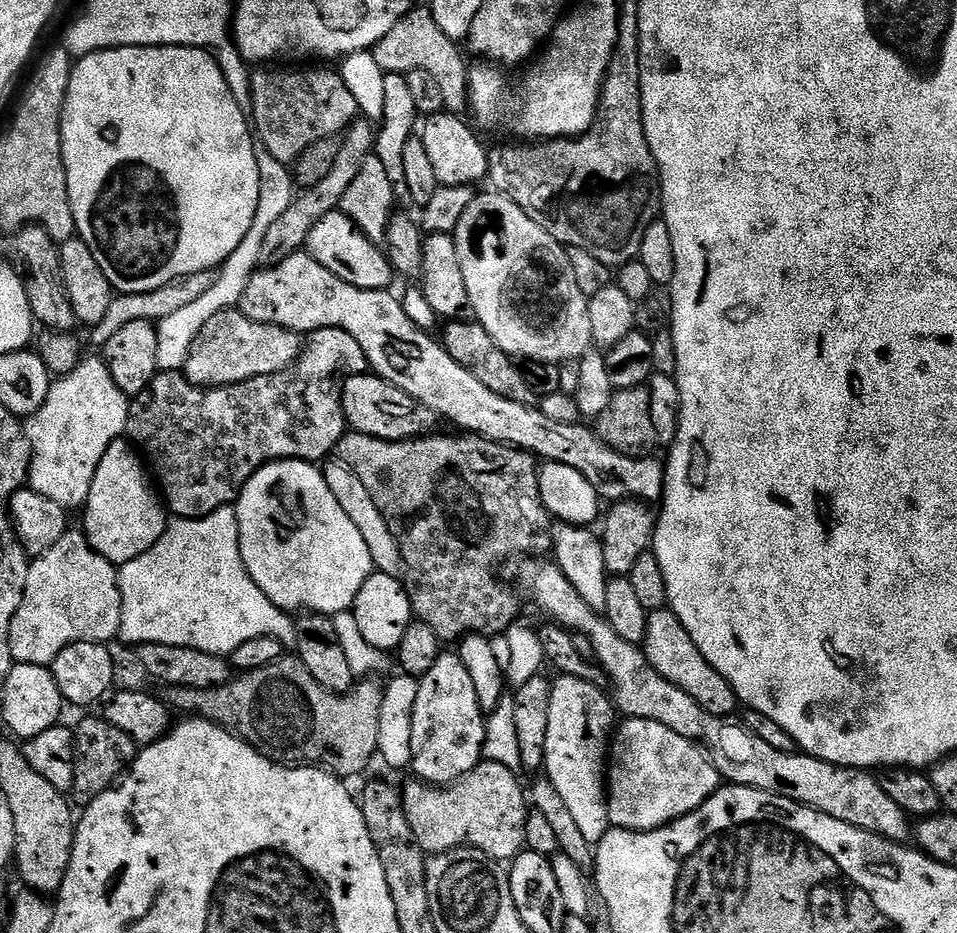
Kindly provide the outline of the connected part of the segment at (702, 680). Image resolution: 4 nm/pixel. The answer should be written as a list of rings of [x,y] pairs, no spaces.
[[[656,610],[651,613],[647,621],[644,651],[653,669],[666,680],[686,691],[693,699],[698,696],[716,696],[716,704],[724,708],[725,718],[730,716],[728,708],[734,712],[739,709],[740,704],[732,684],[718,674],[712,664],[701,654],[687,630],[682,627],[675,611]]]

